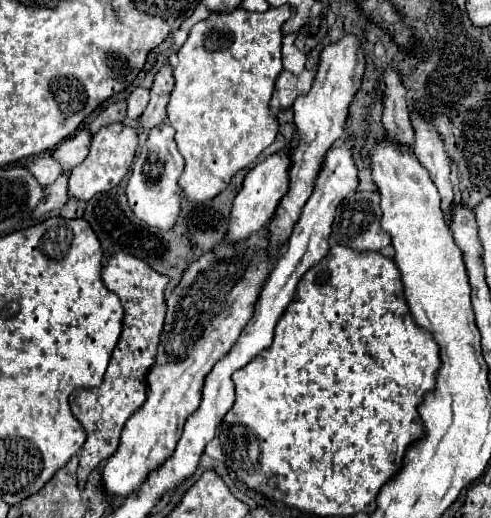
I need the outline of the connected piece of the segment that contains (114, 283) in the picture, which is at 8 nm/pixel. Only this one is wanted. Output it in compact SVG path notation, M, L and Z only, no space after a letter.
M116 253L108 257L108 261L102 267L102 283L122 301L124 323L120 341L112 353L102 385L96 389L78 389L70 395L72 413L88 433L88 439L80 453L80 469L78 469L80 489L84 489L88 473L116 451L120 431L126 419L146 401L144 377L156 361L156 345L160 341L160 329L164 325L164 313L166 313L164 287L168 285L168 281L170 279L156 273L150 265L128 253Z

